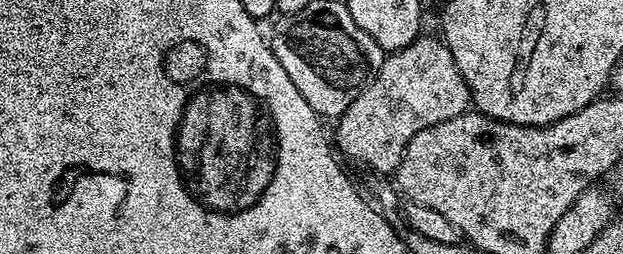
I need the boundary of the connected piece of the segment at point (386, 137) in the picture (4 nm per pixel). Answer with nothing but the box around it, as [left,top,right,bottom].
[334,36,472,176]

